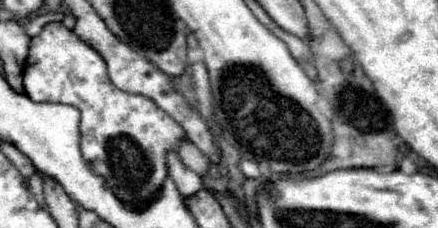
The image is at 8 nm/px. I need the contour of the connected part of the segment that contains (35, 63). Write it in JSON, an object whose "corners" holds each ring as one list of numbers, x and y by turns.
{"corners":[[59,22,47,24,41,34,31,40,23,86,25,94,35,102,69,104,81,112,83,158,109,182,119,198,139,208,155,196,167,176,165,154,167,150,175,150,177,142,185,138,183,128,175,126,175,120,163,114,149,98,113,86,103,58,99,58,91,46,79,42,79,38]]}

